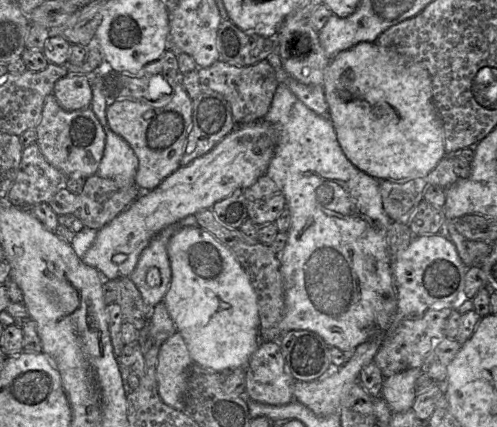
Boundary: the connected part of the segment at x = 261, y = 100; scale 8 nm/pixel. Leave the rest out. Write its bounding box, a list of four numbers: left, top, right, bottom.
[197,59,279,125]

